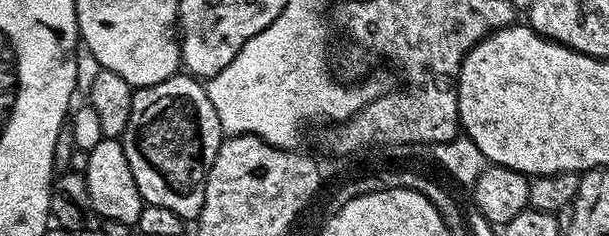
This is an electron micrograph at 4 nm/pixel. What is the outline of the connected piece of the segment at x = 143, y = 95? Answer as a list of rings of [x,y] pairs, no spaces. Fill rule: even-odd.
[[[179,72],[173,74],[168,80],[164,80],[160,84],[152,84],[151,86],[140,86],[133,91],[132,98],[132,116],[128,120],[128,128],[121,136],[121,144],[124,152],[128,156],[128,168],[132,168],[132,180],[136,180],[136,188],[140,192],[143,203],[147,206],[159,206],[160,208],[172,208],[172,212],[176,212],[176,216],[180,216],[183,220],[194,220],[204,204],[204,188],[208,180],[208,172],[212,168],[212,164],[216,160],[216,152],[220,152],[220,144],[224,137],[224,131],[220,124],[220,116],[216,116],[216,108],[212,108],[212,100],[208,100],[205,85],[199,79],[185,73]]]

